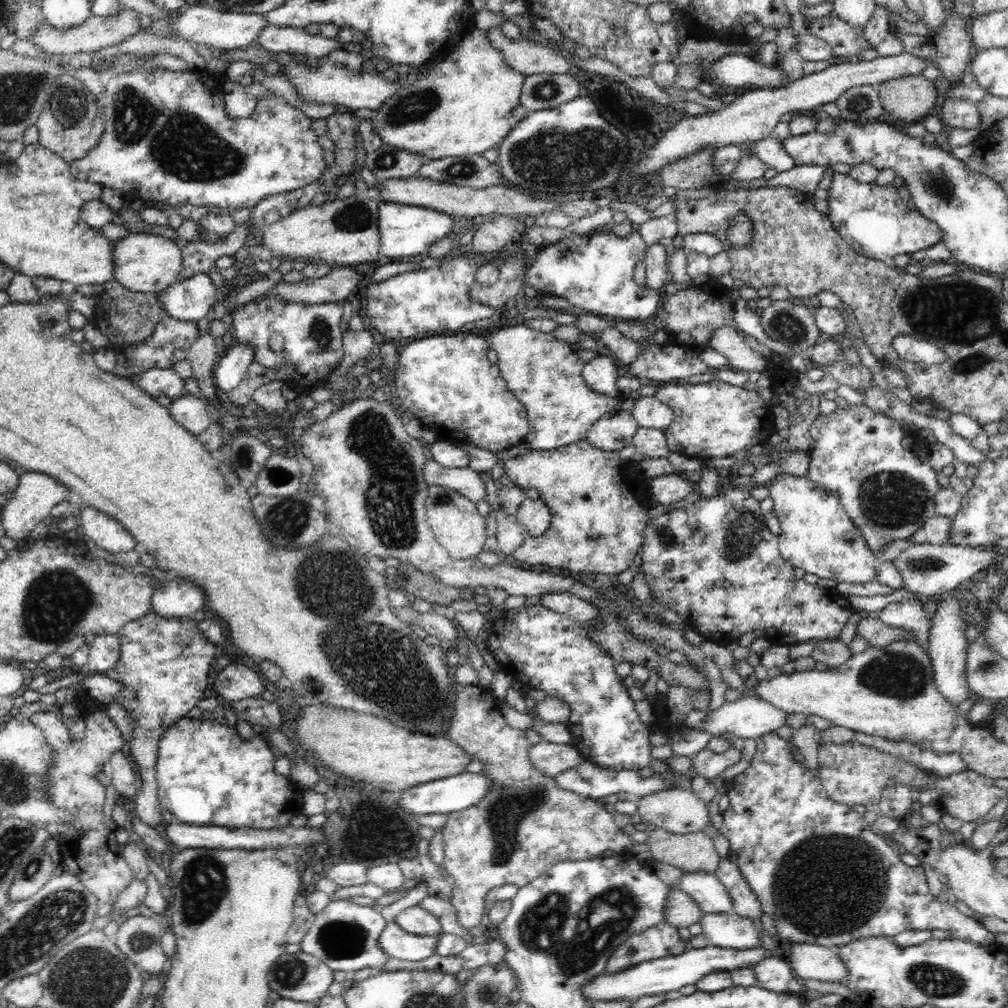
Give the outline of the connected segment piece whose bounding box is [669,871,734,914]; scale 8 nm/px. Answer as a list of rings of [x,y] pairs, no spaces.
[[[695,871],[694,873],[683,873],[683,877],[679,880],[679,885],[676,888],[670,889],[678,889],[686,895],[690,896],[693,901],[696,901],[698,907],[702,909],[702,912],[705,914],[732,914],[734,913],[734,907],[732,907],[732,897],[730,897],[730,893],[728,893],[728,889],[716,878],[715,873],[706,873],[704,871]]]

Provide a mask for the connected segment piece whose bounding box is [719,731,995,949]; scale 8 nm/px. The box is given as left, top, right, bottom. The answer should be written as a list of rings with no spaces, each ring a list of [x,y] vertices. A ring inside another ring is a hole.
[[[775,732],[764,734],[755,739],[757,742],[756,753],[753,754],[750,766],[744,772],[735,776],[728,782],[728,789],[725,793],[725,802],[722,807],[723,825],[719,829],[729,842],[729,854],[742,872],[750,889],[754,891],[760,901],[763,912],[774,919],[777,928],[777,939],[790,940],[792,943],[817,944],[828,948],[838,948],[850,944],[859,938],[870,938],[882,936],[892,938],[905,930],[946,930],[953,938],[970,941],[977,945],[990,945],[995,943],[995,935],[988,932],[984,925],[970,916],[960,913],[954,906],[954,902],[944,897],[937,898],[929,891],[927,876],[924,867],[916,866],[911,868],[902,863],[900,855],[897,854],[895,844],[884,839],[883,835],[874,833],[871,826],[866,823],[863,815],[854,811],[850,805],[836,802],[825,793],[823,784],[818,775],[812,773],[807,765],[802,765],[794,759],[790,744],[780,738]]]

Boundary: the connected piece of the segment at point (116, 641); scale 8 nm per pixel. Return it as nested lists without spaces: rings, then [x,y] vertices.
[[[117,634],[97,635],[90,646],[87,673],[102,673],[114,668],[121,654],[120,638]]]

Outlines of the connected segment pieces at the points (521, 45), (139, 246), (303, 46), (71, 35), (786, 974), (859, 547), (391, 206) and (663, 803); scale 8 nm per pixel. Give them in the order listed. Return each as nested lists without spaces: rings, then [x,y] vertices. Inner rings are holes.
[[[498,26],[490,28],[487,36],[506,63],[520,74],[566,74],[572,65],[556,48],[526,38],[515,41],[506,37]]]
[[[134,234],[114,242],[113,279],[128,290],[141,293],[160,293],[177,281],[183,267],[182,243],[154,234]]]
[[[265,26],[257,36],[257,43],[270,54],[278,52],[307,54],[319,59],[327,57],[331,50],[342,48],[342,43],[320,34],[312,35],[304,29],[284,26]]]
[[[123,7],[118,14],[110,16],[90,15],[82,24],[71,29],[55,29],[48,21],[44,22],[31,34],[30,40],[40,50],[46,53],[69,55],[73,57],[80,52],[95,54],[100,48],[106,46],[116,46],[127,41],[133,34],[142,30],[138,21],[138,12],[128,7]]]
[[[781,955],[762,959],[753,969],[757,985],[770,992],[788,992],[788,982],[794,978],[791,964]]]
[[[782,473],[772,479],[768,488],[769,496],[773,500],[775,520],[781,526],[781,531],[777,534],[779,549],[782,558],[785,558],[790,565],[803,568],[806,573],[816,575],[819,579],[832,578],[840,583],[858,584],[876,581],[879,554],[874,554],[873,550],[870,550],[860,529],[851,521],[838,497],[822,485],[812,482],[808,477]]]
[[[379,200],[378,224],[380,233],[381,261],[400,261],[419,259],[427,255],[432,244],[442,238],[452,236],[450,228],[454,226],[450,214],[438,212],[421,206],[405,205]]]
[[[691,788],[666,789],[636,800],[641,820],[671,833],[702,832],[710,822],[708,806]]]

